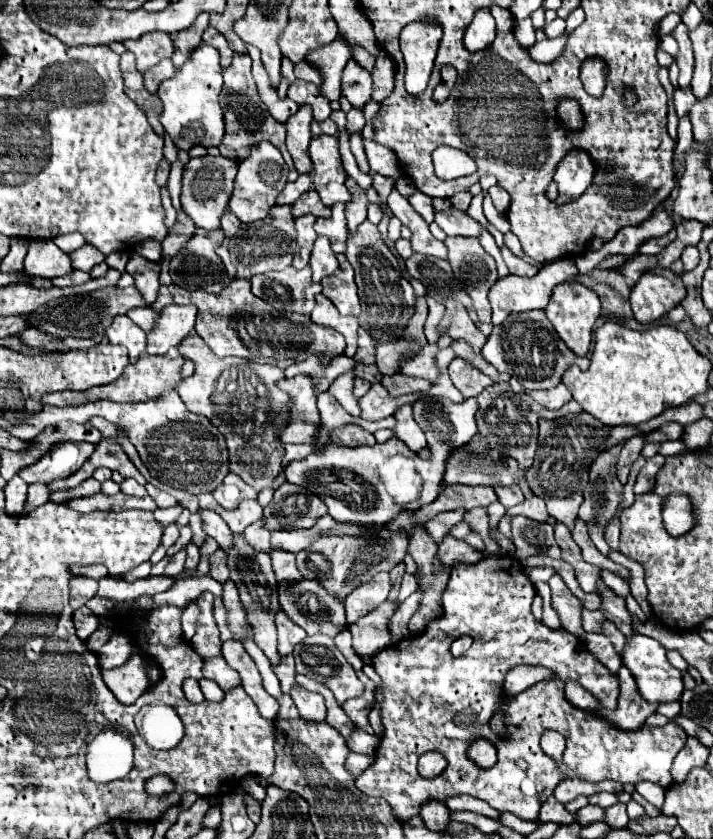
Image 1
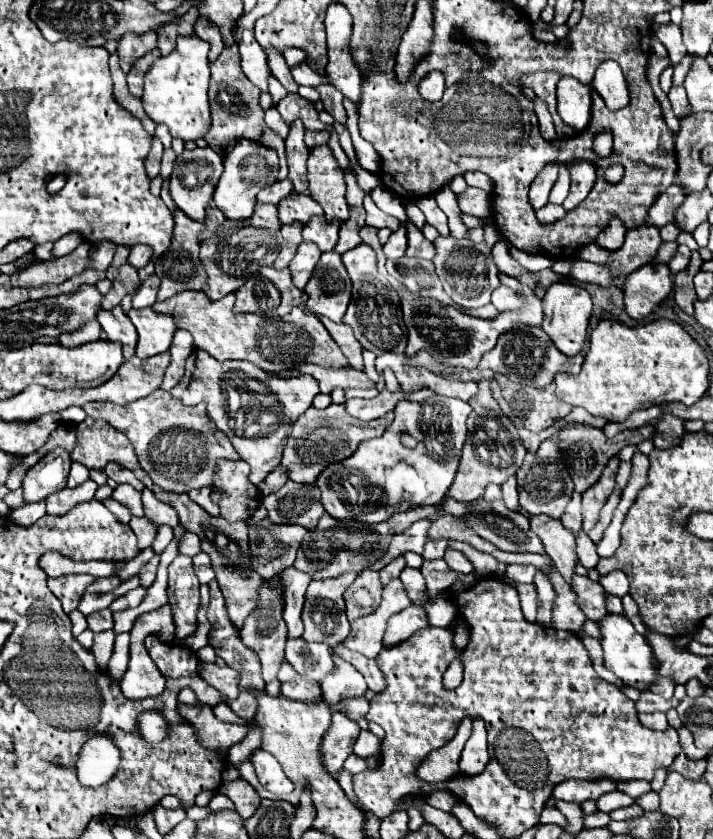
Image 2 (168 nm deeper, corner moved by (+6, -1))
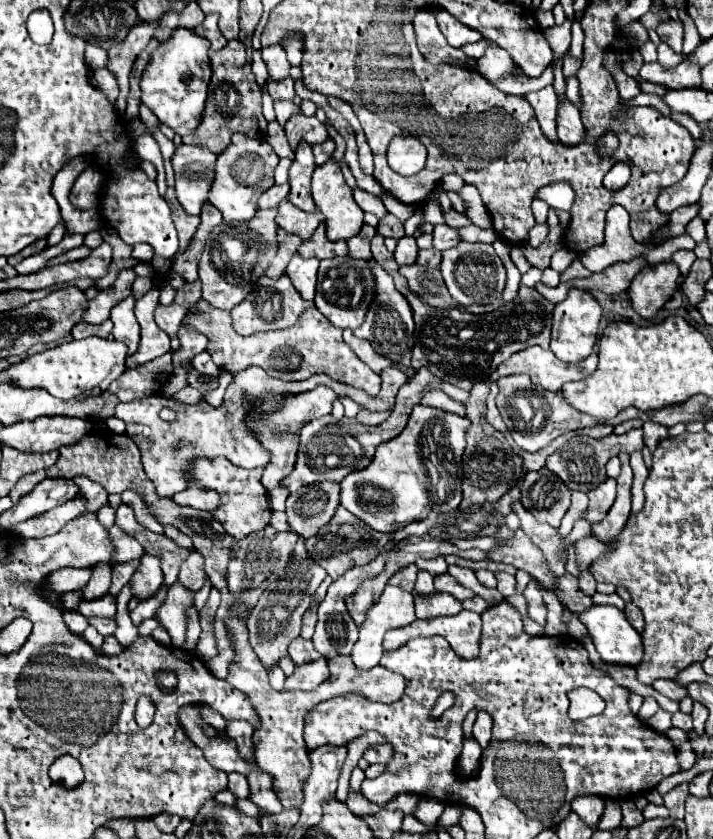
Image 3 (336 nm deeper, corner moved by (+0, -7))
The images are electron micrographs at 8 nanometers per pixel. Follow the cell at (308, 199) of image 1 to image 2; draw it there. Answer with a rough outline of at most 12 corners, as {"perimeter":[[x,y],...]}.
{"perimeter":[[292,191],[280,205],[280,221],[306,223],[324,215],[306,193]]}

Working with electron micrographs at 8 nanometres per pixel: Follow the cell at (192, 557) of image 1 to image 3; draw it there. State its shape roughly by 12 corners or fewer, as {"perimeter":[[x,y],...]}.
{"perimeter":[[172,585],[154,619],[170,633],[172,645],[184,643],[184,609],[192,593]]}

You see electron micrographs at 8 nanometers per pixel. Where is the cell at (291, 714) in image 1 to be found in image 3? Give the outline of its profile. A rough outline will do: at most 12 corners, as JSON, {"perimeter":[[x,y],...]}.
{"perimeter":[[278,665],[268,671],[270,685],[284,689],[284,671]]}

